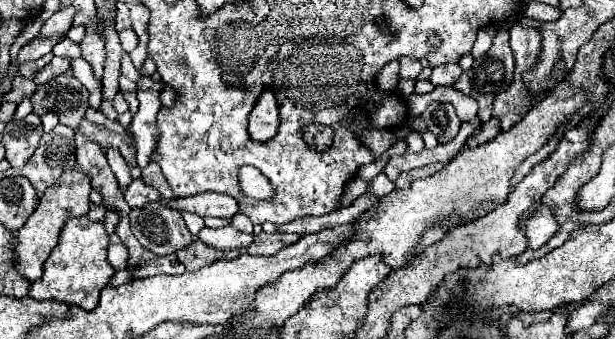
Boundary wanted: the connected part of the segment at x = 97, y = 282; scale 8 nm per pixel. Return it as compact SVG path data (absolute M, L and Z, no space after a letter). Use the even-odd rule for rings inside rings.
M72 217L60 231L58 245L52 249L50 257L44 263L44 277L32 283L30 295L34 299L54 299L68 305L78 305L86 311L98 305L100 289L110 283L116 275L114 267L106 259L108 233L104 231L102 221L90 221L84 217Z

